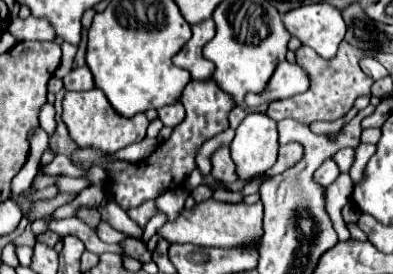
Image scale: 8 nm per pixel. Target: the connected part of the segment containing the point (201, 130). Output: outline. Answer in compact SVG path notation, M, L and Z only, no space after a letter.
M212 79L206 81L190 81L180 97L182 105L186 107L186 119L174 127L174 133L168 141L160 143L158 149L144 161L140 163L104 163L104 169L110 169L114 175L110 177L110 193L116 199L116 203L122 209L130 209L130 207L138 207L148 199L156 199L158 193L162 189L176 189L182 187L186 177L190 175L190 171L196 167L196 151L200 149L200 145L226 131L228 129L228 113L234 109L232 99L228 99L228 95L218 89L218 85Z

